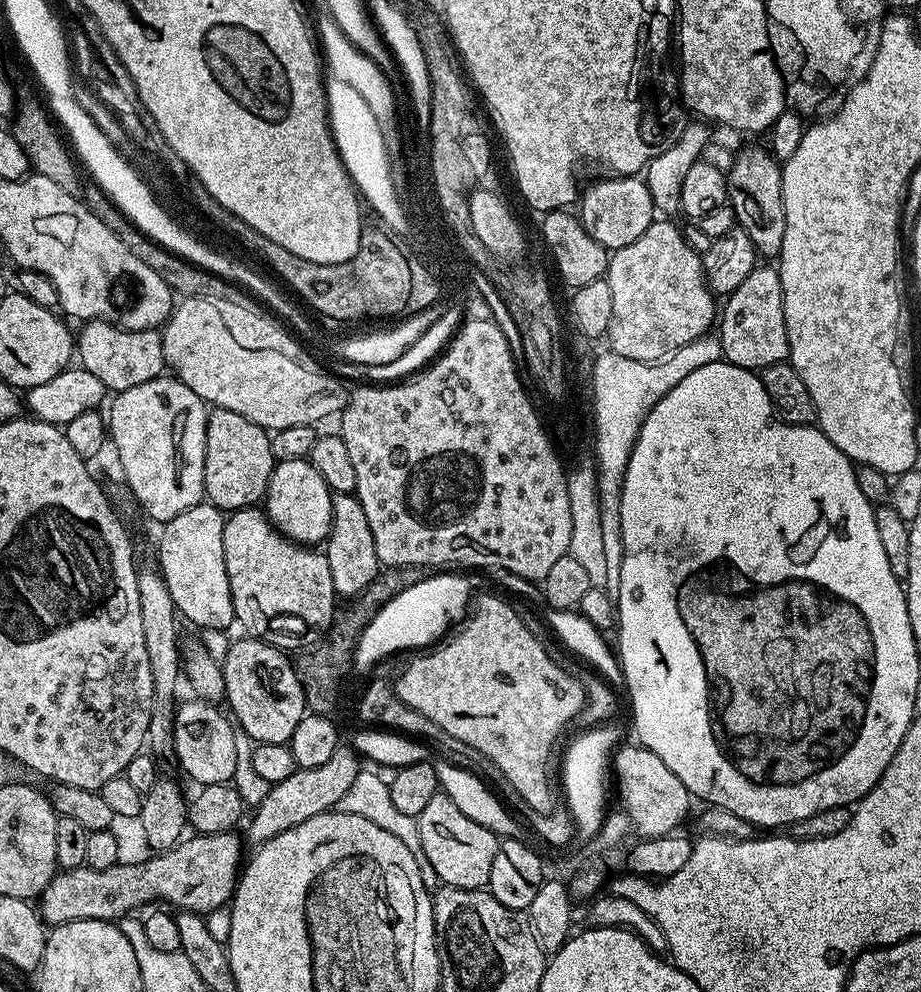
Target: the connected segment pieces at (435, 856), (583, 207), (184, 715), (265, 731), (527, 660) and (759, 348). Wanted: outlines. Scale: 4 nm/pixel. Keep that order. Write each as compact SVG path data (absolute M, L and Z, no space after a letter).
M437 794L434 798L430 798L430 802L426 802L426 810L422 810L422 814L418 818L418 824L420 824L420 848L419 851L422 853L424 851L423 859L426 861L428 859L428 864L432 867L432 872L434 875L440 879L439 883L441 885L450 888L479 888L483 889L487 885L488 879L490 878L490 870L494 866L494 854L496 853L496 846L498 843L498 837L496 833L490 831L486 826L482 826L478 822L474 822L474 818L466 818L466 814L462 814L462 810L458 810L458 806L454 806L454 802L449 798L449 796L443 794Z
M639 175L607 177L609 180L596 180L588 189L583 189L578 200L578 219L589 234L599 242L601 247L615 250L630 246L652 225L654 209L650 190Z
M199 698L191 699L192 700L186 701L184 705L181 703L179 707L175 709L175 724L173 726L174 742L176 743L175 759L184 767L184 772L190 779L197 780L197 785L227 784L233 779L231 776L236 772L237 729L227 715L224 717L223 714L216 709L219 707L217 707L215 703Z
M259 638L243 639L234 641L228 653L222 656L224 700L232 707L231 715L239 731L243 735L245 732L252 742L287 744L294 726L298 726L300 719L306 715L300 676L293 661L288 661L281 649Z
M479 596L475 597L463 623L443 643L433 647L429 656L417 655L420 656L417 660L410 661L408 668L401 670L394 691L406 706L437 723L446 736L490 758L497 773L508 779L509 786L525 805L551 813L554 807L552 792L548 789L548 759L564 727L572 719L575 721L584 708L583 686L575 675L564 672L547 657L545 641L522 624L511 603L496 596Z
M758 266L723 301L718 316L720 348L723 359L739 368L759 370L789 359L788 331L784 313L784 295L779 271L775 267Z

